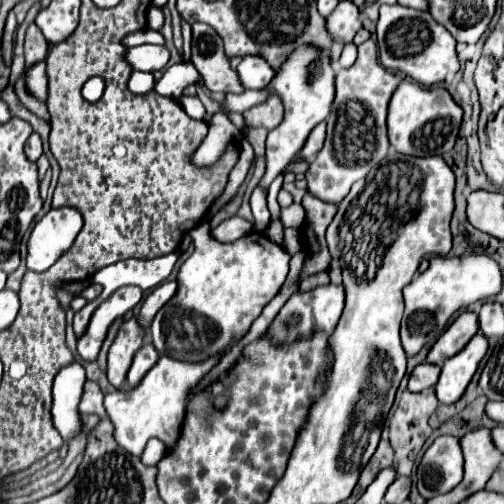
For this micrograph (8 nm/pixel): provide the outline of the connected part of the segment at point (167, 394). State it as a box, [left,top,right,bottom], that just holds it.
[104,357,218,455]

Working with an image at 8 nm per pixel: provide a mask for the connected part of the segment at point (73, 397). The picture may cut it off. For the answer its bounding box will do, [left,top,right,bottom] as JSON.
[52,363,86,441]

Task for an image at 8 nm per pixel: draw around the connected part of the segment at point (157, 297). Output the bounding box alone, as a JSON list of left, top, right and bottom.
[136,281,176,331]

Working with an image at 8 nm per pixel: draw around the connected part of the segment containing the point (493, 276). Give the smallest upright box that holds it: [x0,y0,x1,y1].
[402,255,502,355]

